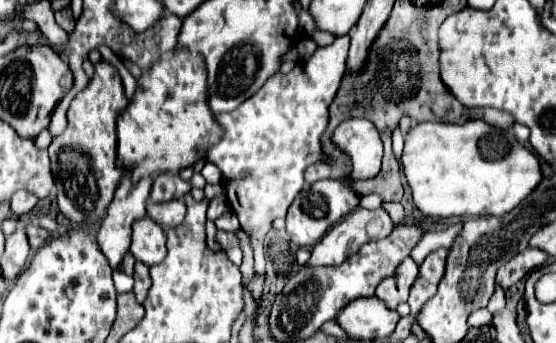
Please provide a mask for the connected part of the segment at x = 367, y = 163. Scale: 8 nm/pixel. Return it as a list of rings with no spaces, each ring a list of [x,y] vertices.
[[[350,119],[337,127],[332,142],[341,152],[351,157],[352,180],[369,179],[380,171],[382,141],[372,123],[364,119]]]

